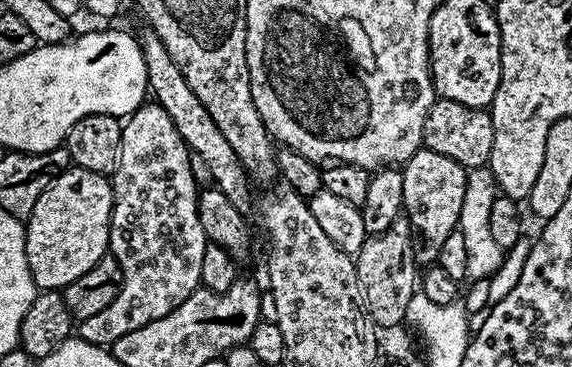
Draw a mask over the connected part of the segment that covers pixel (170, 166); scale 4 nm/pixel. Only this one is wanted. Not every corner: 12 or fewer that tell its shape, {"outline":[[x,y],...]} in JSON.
{"outline":[[168,110],[123,123],[108,252],[77,339],[112,346],[199,287],[208,241]]}

